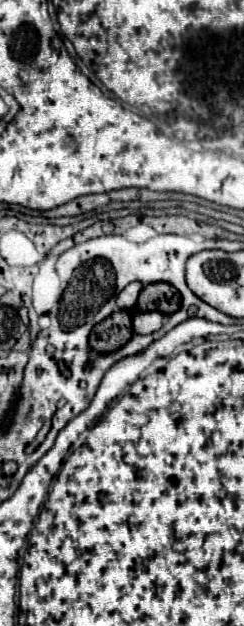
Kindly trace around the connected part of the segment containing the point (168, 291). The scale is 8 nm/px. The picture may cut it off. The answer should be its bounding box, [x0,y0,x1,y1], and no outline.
[139,283,181,315]

